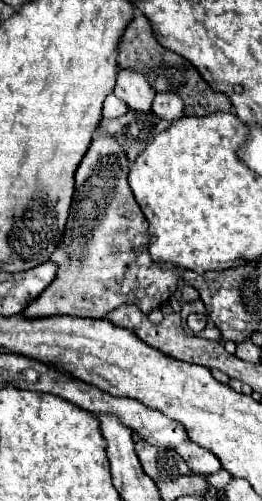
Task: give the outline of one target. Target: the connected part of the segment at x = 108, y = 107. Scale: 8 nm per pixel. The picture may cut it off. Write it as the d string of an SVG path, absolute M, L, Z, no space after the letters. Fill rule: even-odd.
M113 93L107 95L107 99L103 103L103 117L105 119L117 119L117 117L125 115L127 111L129 111L129 107L121 99L117 99Z

